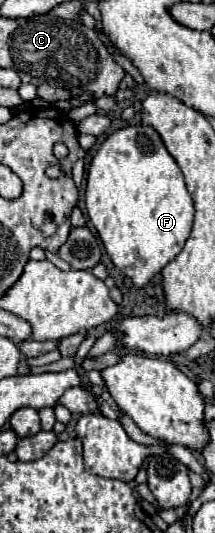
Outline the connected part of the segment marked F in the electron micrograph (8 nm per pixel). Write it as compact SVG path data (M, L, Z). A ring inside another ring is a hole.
M130 125L108 135L98 147L86 177L86 211L96 227L104 249L114 267L132 279L134 287L146 287L182 249L190 237L194 205L184 185L184 177L172 155L166 151L160 135L142 125Z

